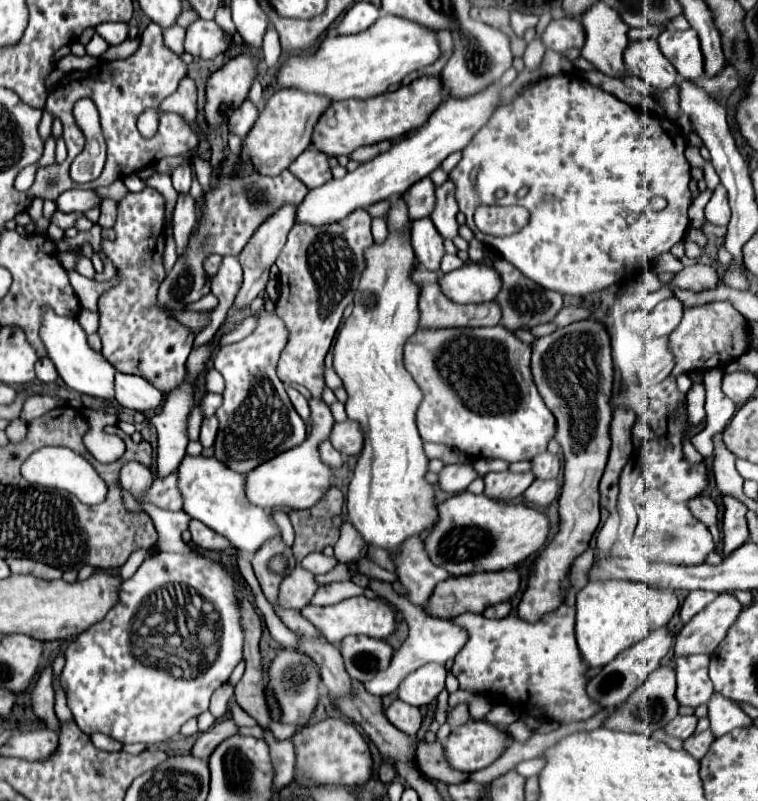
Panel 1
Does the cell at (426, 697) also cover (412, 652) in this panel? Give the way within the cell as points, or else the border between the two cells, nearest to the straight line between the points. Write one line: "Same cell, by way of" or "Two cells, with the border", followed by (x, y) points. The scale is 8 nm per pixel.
Two cells, with the border (395, 694), (399, 685), (406, 679), (406, 676), (415, 672), (418, 668), (429, 663), (445, 665)

